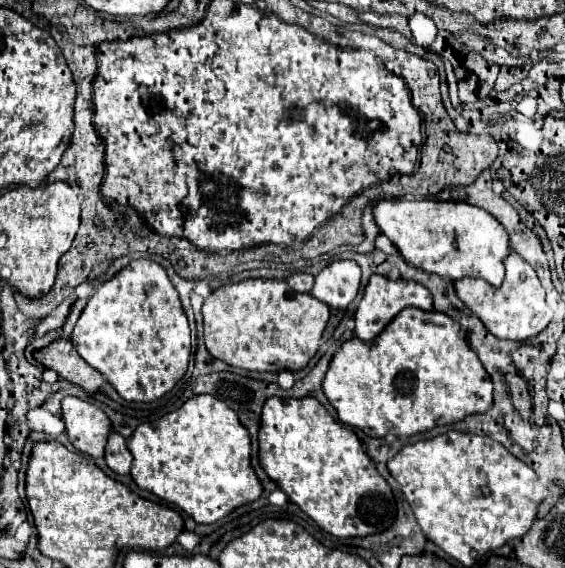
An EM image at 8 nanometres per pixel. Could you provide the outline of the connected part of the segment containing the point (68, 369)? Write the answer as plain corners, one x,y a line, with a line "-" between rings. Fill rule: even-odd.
55,339
51,345
33,353
33,357
47,369
53,369
61,379
83,387
85,391
97,391
103,385
99,371
89,367
69,339

